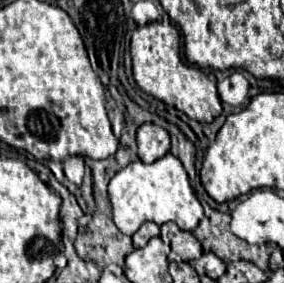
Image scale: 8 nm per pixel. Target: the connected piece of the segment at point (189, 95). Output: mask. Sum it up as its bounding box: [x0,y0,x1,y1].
[131,21,221,122]

